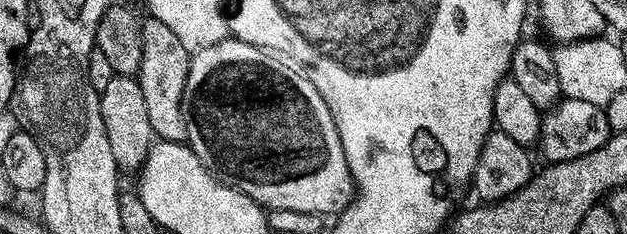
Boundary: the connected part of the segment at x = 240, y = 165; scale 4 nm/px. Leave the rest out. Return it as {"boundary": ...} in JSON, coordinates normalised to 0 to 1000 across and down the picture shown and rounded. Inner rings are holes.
{"boundary":[[[365,158],[349,179],[348,192],[330,197],[311,222],[300,261],[300,325],[297,329],[297,380],[287,453],[297,517],[298,624],[322,688],[327,718],[344,765],[380,808],[389,833],[400,842],[410,872],[426,897],[464,893],[470,906],[491,906],[502,919],[525,927],[542,915],[561,868],[566,833],[566,782],[557,731],[557,697],[552,688],[552,654],[545,637],[545,603],[539,585],[536,521],[523,436],[501,380],[501,363],[485,321],[483,303],[474,295],[461,256],[445,239],[426,201],[410,201],[405,184],[386,179],[375,158]]]}

